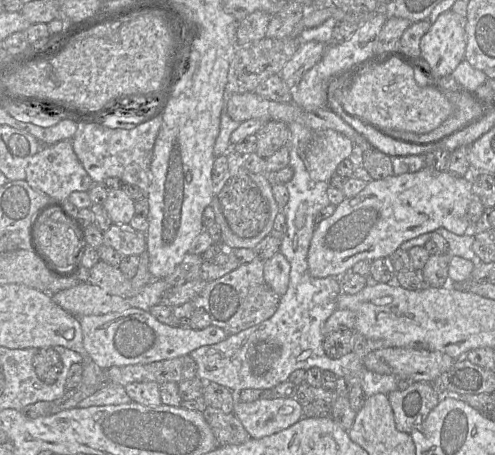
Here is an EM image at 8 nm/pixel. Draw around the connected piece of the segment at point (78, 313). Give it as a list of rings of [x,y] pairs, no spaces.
[[[79,283],[74,287],[58,291],[51,297],[58,306],[77,318],[104,315],[130,308],[126,299],[108,294],[91,283]]]

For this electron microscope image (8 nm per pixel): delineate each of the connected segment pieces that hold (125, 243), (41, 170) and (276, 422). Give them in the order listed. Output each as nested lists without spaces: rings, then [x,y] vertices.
[[[113,223],[103,233],[103,244],[114,248],[121,256],[140,256],[146,250],[146,235],[129,224]]]
[[[63,140],[52,145],[42,146],[30,159],[26,167],[25,180],[33,189],[63,202],[68,200],[72,192],[88,192],[94,185],[94,182],[77,158],[71,140]]]
[[[294,398],[236,401],[233,413],[251,438],[260,439],[280,432],[303,418],[302,406]]]

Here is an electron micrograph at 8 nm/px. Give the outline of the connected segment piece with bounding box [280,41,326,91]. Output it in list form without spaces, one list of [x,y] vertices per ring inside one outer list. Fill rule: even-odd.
[[[317,41],[300,45],[280,72],[281,78],[291,91],[295,89],[303,75],[320,61],[325,48],[326,44]]]

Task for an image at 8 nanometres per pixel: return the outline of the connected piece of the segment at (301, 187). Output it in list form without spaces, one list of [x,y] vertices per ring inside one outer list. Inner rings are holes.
[[[296,148],[289,149],[289,167],[293,170],[292,179],[285,184],[289,200],[286,206],[281,209],[284,212],[287,223],[287,230],[281,239],[280,251],[290,263],[290,280],[286,293],[280,297],[276,312],[269,319],[260,324],[233,335],[228,335],[223,341],[202,346],[189,355],[197,364],[197,378],[206,383],[217,383],[233,393],[237,394],[245,389],[270,389],[281,382],[287,381],[290,374],[298,369],[307,371],[317,367],[322,371],[331,371],[338,378],[344,378],[349,384],[359,384],[368,398],[375,394],[386,394],[398,390],[399,377],[394,375],[378,374],[365,368],[363,359],[370,352],[383,349],[384,343],[379,340],[367,339],[366,348],[361,353],[350,352],[338,358],[329,358],[323,348],[324,335],[322,327],[326,320],[337,310],[336,300],[342,293],[337,277],[314,278],[309,274],[307,256],[311,239],[316,227],[316,216],[331,202],[327,195],[329,182],[316,182],[311,179],[305,163]]]

